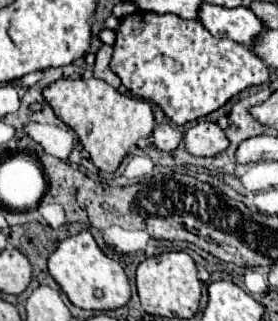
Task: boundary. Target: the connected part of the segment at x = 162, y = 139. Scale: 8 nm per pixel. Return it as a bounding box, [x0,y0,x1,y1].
[151,124,183,150]

